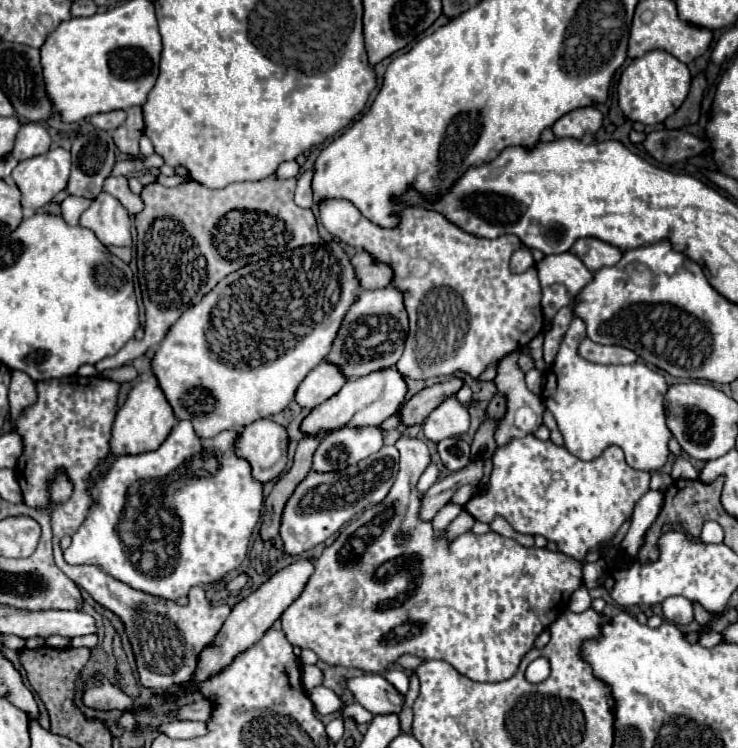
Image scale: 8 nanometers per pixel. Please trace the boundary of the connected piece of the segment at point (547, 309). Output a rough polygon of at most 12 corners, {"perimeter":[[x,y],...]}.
{"perimeter":[[570,251],[536,263],[542,309],[552,321],[592,279]]}

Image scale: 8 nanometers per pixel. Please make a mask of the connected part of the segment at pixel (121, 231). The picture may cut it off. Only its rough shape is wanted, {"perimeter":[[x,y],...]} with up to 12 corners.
{"perimeter":[[100,193],[82,213],[80,227],[104,245],[132,247],[130,215]]}

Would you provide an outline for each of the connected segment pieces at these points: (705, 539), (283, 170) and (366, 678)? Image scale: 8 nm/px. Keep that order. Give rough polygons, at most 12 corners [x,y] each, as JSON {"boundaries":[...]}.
{"boundaries":[[[706,521],[700,541],[720,543],[722,527]],[[286,161],[276,169],[280,179],[296,177],[300,165],[296,161]],[[362,675],[348,689],[372,715],[400,713],[404,695],[382,675]]]}

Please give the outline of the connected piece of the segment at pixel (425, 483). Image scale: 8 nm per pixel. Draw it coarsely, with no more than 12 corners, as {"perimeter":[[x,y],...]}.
{"perimeter":[[436,465],[422,473],[416,485],[418,495],[424,495],[436,481]]}

